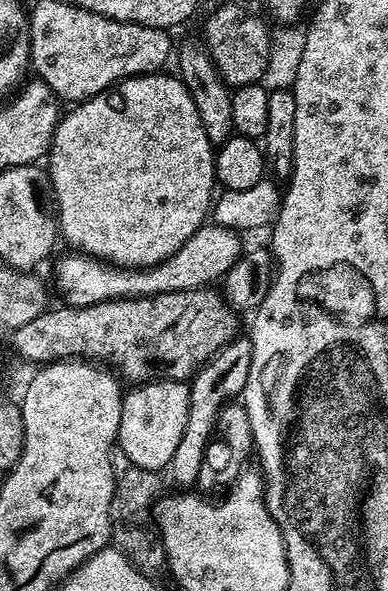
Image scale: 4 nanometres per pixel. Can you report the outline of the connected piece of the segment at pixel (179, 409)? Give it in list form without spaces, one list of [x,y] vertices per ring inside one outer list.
[[[149,381],[123,394],[120,402],[120,426],[118,449],[124,452],[123,460],[143,469],[164,471],[174,459],[174,450],[186,431],[186,419],[190,411],[188,385],[182,381]]]

